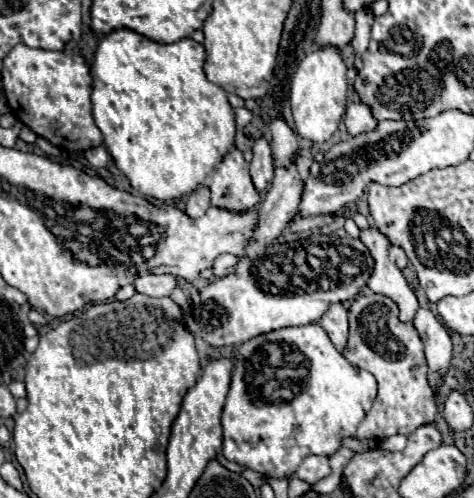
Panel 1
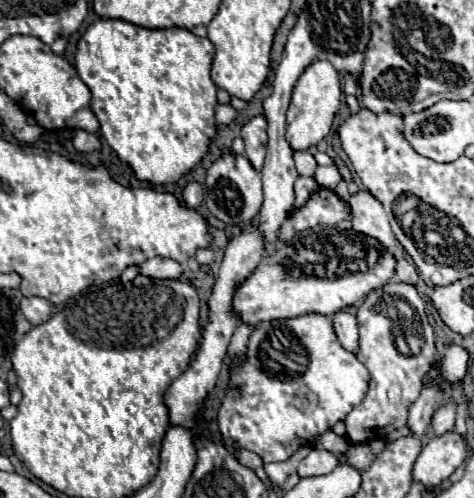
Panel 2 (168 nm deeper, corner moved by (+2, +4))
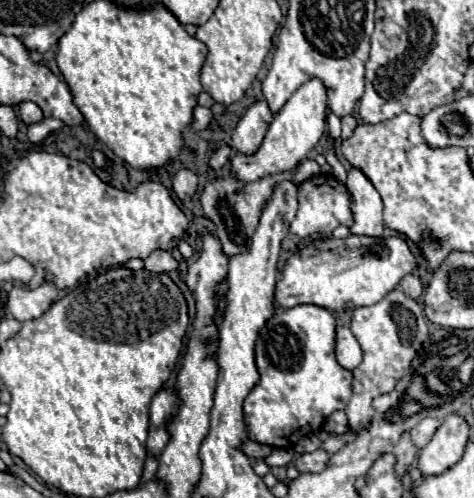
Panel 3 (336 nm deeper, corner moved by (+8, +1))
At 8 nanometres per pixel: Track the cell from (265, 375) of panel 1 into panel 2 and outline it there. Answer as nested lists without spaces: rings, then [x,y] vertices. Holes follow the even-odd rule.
[[[306,313],[292,319],[262,321],[250,335],[246,363],[230,375],[230,387],[218,411],[218,425],[226,447],[258,453],[264,463],[286,461],[302,445],[326,433],[336,421],[344,419],[366,395],[370,375],[366,367],[348,353],[336,339],[332,319],[318,313]]]

